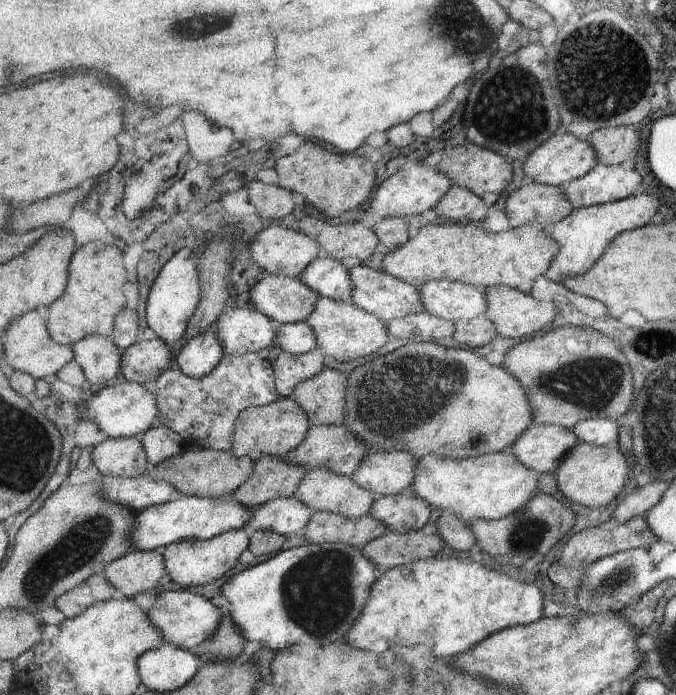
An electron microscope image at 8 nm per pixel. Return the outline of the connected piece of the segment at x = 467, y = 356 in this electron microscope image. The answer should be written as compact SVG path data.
M409 342L409 344L405 344L405 348L400 348L397 352L387 354L387 356L379 355L377 362L373 358L373 360L359 365L346 375L348 378L346 382L346 417L343 425L347 426L358 439L364 441L369 452L405 451L410 452L416 459L422 459L427 455L442 456L444 459L470 459L479 455L501 452L507 446L511 447L521 436L521 433L524 433L529 425L534 424L532 408L522 383L505 367L489 364L485 358L470 349L445 348L435 342Z

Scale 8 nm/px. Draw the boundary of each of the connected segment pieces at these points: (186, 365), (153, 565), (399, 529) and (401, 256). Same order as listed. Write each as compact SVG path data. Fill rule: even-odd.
M213 328L186 343L178 354L175 365L183 371L183 374L200 379L211 374L225 355L226 352Z
M131 550L105 567L105 578L128 599L155 589L159 580L168 574L165 558L160 550Z
M410 492L379 497L369 511L369 515L384 522L397 533L420 531L431 518L433 507Z
M447 223L421 227L418 235L409 239L405 246L386 255L384 265L389 274L416 287L429 281L450 280L481 288L485 292L487 288L507 285L531 295L537 280L547 272L557 253L557 242L544 233L542 225L519 225L498 233L487 233L478 224Z

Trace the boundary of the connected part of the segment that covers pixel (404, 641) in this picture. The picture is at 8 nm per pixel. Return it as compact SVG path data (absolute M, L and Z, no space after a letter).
M472 557L468 560L428 558L381 572L370 590L359 622L355 622L353 630L347 634L349 644L371 652L385 652L393 646L411 648L427 644L437 656L455 656L469 652L478 642L496 632L541 620L541 590L537 586L527 582L525 577L511 578L479 564Z

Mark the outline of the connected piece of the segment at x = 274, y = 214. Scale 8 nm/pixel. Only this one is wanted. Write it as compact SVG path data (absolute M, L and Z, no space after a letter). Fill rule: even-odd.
M250 181L245 186L248 200L257 208L258 216L279 222L283 216L291 214L297 208L291 198L292 192L281 185Z

